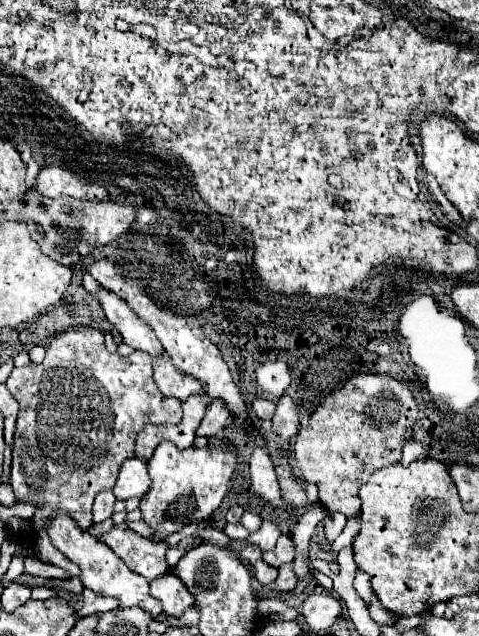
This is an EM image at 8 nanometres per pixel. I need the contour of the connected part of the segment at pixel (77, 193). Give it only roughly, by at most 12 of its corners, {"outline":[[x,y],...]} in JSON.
{"outline":[[46,166],[36,192],[50,198],[104,200],[104,186],[60,166]]}

